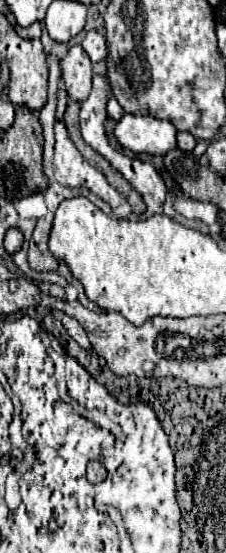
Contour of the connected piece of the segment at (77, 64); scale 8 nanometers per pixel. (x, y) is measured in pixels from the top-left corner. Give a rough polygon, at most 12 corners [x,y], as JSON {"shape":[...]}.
{"shape":[[81,46],[69,48],[61,72],[69,98],[91,90],[91,62]]}

